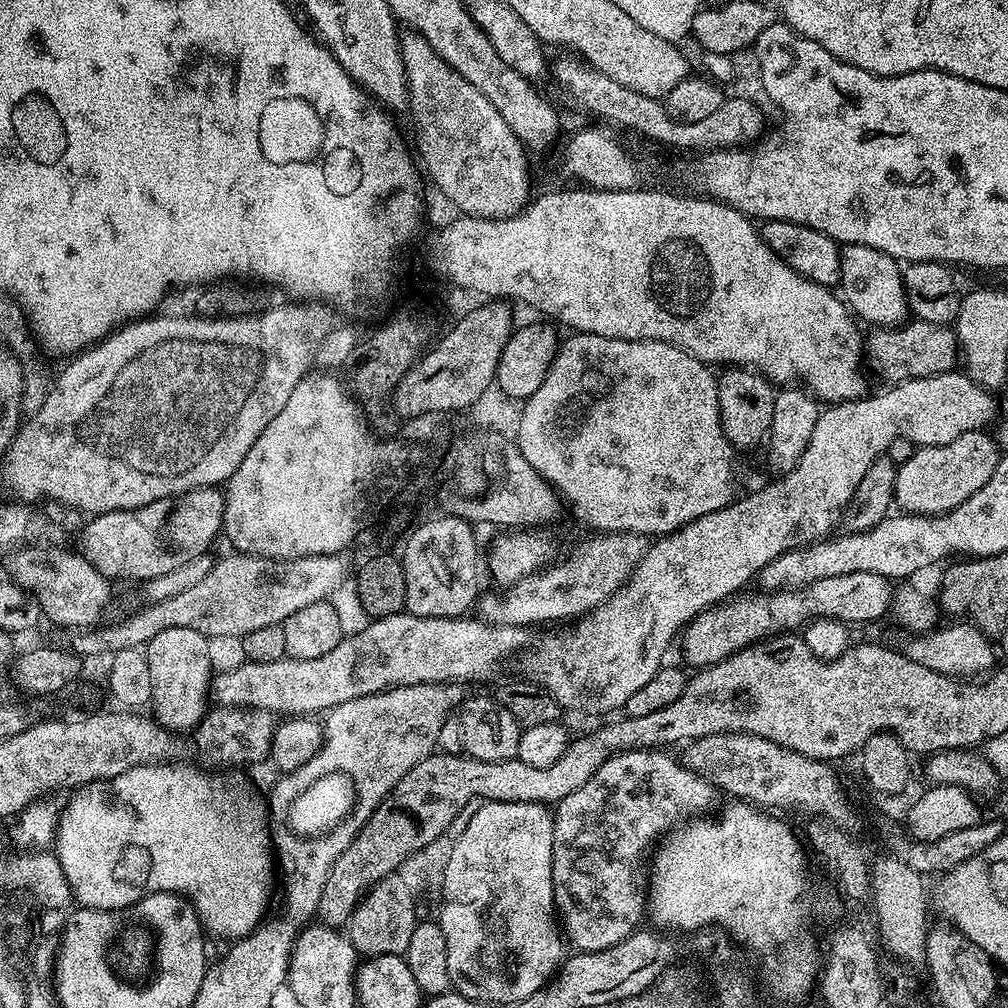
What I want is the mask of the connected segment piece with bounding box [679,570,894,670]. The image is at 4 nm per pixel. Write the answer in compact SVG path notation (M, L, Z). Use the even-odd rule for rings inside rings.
M858 570L854 574L822 578L813 584L805 584L799 590L785 588L760 594L764 596L744 595L748 594L737 594L715 604L688 623L679 641L685 665L693 664L691 667L696 670L708 668L727 656L733 656L738 650L761 643L769 636L795 633L818 616L833 616L849 626L864 624L867 620L880 620L889 615L894 584L882 574L866 574L866 570Z

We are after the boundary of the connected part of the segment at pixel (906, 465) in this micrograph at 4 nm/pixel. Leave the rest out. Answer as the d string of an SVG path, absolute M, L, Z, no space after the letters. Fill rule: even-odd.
M984 430L967 432L942 446L917 447L912 456L897 467L895 507L901 513L914 516L951 512L990 482L990 474L994 474L1001 455L995 439Z

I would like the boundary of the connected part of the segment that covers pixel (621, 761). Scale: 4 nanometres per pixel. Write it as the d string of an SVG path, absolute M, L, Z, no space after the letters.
M643 748L633 752L620 752L616 756L611 756L594 774L590 774L590 782L585 782L581 788L574 790L574 794L566 794L559 804L554 808L554 838L552 839L552 903L556 906L556 914L559 923L562 925L563 935L573 944L576 952L601 952L618 942L622 942L633 932L641 927L640 919L646 916L646 856L644 851L655 849L658 841L667 836L674 828L679 828L681 824L711 813L717 807L716 796L718 790L706 778L694 774L687 764L676 760L671 756L671 751L659 748Z

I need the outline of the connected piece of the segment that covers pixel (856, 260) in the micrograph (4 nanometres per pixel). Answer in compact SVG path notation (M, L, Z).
M857 244L843 245L840 249L840 261L842 274L838 288L842 299L865 325L868 323L876 328L894 328L909 319L907 290L904 288L901 265L897 261L885 252Z

